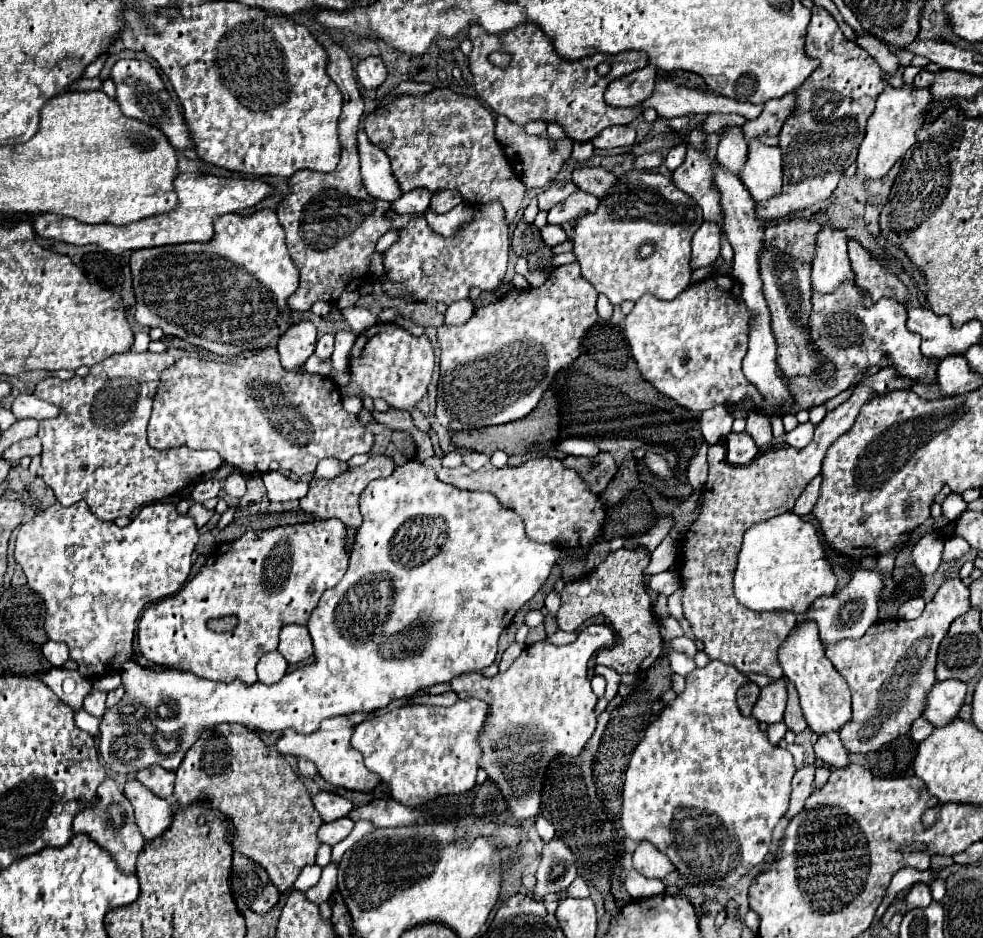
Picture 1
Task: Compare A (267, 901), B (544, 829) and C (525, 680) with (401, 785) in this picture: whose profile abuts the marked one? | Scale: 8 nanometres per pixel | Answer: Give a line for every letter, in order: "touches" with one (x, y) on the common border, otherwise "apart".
A: apart
B: apart
C: touches (482, 725)

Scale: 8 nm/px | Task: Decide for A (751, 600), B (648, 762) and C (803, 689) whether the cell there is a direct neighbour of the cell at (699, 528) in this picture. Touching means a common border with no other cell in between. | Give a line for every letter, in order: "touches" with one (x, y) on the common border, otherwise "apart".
A: touches (735, 568)
B: touches (729, 664)
C: touches (778, 647)

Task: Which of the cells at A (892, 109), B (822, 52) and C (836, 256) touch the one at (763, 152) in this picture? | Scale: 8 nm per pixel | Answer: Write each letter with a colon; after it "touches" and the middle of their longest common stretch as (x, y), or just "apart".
A: apart
B: touches (782, 177)
C: apart

